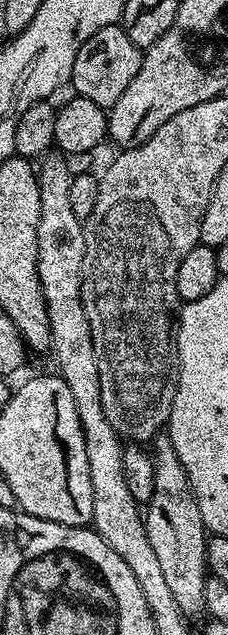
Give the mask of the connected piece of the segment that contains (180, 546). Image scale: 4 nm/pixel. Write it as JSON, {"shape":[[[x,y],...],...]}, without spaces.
{"shape":[[[169,436],[153,438],[154,482],[152,499],[145,506],[144,520],[148,543],[154,549],[168,588],[178,608],[187,617],[205,610],[204,587],[208,576],[206,542],[208,530],[200,519],[200,507],[190,486],[188,475],[172,447]]]}

